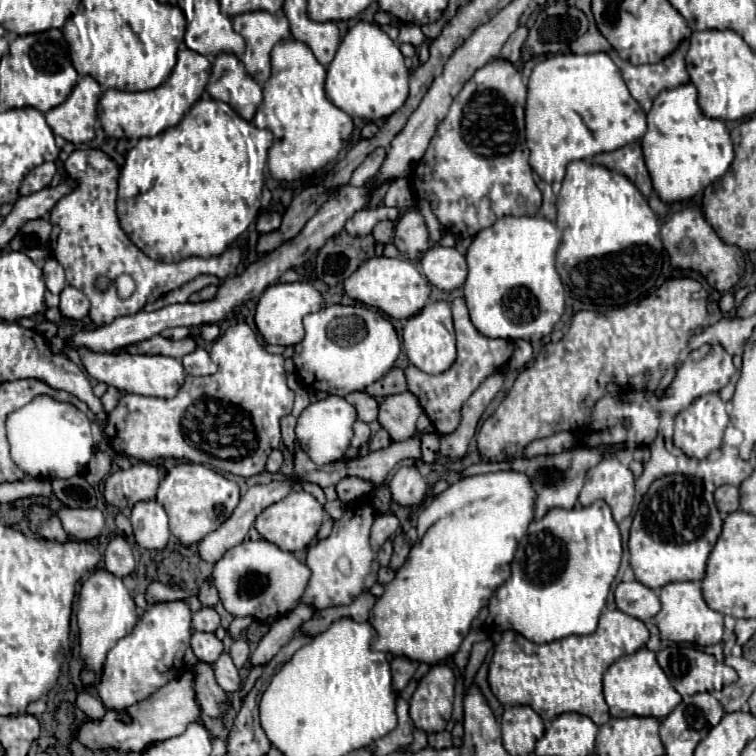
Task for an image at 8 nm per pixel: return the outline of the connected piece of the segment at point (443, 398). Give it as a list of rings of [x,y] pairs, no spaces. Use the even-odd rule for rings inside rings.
[[[461,297],[455,299],[451,303],[451,311],[453,311],[453,323],[455,323],[455,331],[457,331],[457,359],[455,359],[455,363],[445,373],[439,373],[439,375],[423,373],[415,365],[409,365],[405,369],[407,387],[419,399],[421,407],[429,415],[431,423],[435,425],[439,435],[447,435],[447,433],[453,433],[457,429],[457,425],[461,421],[463,403],[481,385],[481,381],[485,381],[489,375],[493,375],[499,369],[499,365],[505,365],[513,355],[513,341],[489,339],[473,327],[465,299],[461,299]]]

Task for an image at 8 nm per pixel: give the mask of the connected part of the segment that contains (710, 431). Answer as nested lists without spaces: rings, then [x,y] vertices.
[[[709,393],[703,397],[697,397],[685,411],[681,411],[675,417],[675,435],[673,441],[675,445],[687,455],[695,459],[707,459],[711,451],[721,447],[723,441],[723,431],[729,423],[729,415],[725,411],[725,403],[717,393]]]

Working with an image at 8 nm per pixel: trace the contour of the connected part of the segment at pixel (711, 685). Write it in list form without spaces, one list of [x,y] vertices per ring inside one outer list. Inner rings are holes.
[[[669,645],[657,653],[657,663],[673,683],[675,691],[681,695],[695,695],[701,691],[720,691],[724,686],[736,682],[736,671],[724,662],[718,662],[713,655],[703,653],[695,647],[683,645]]]

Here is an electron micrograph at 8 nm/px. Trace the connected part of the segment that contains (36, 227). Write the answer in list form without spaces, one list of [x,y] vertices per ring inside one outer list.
[[[49,219],[29,221],[11,239],[9,249],[21,251],[27,257],[31,257],[35,263],[41,263],[51,251],[51,231],[53,231],[53,225],[49,223]]]

